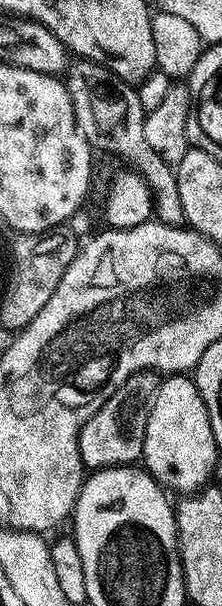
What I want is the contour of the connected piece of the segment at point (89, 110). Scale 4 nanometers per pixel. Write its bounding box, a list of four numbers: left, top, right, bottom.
[66,59,184,226]

